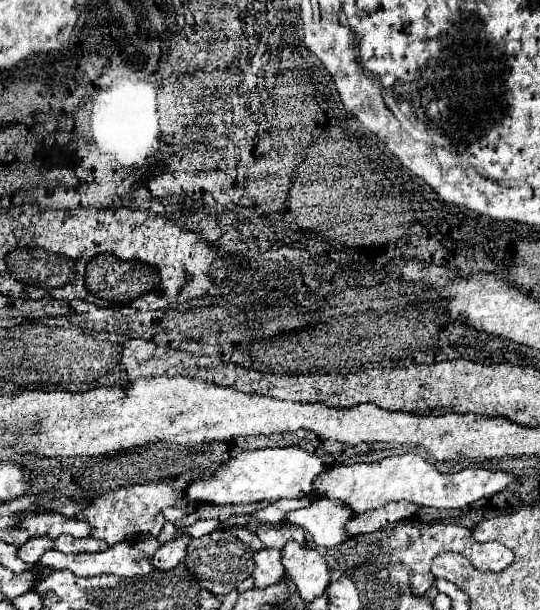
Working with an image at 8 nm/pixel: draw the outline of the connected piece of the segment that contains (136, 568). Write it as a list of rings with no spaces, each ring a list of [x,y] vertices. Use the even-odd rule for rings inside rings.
[[[116,543],[100,553],[60,553],[46,551],[40,559],[42,565],[52,569],[68,569],[78,577],[94,577],[102,573],[120,575],[122,578],[140,577],[154,571],[150,559],[132,543]]]

